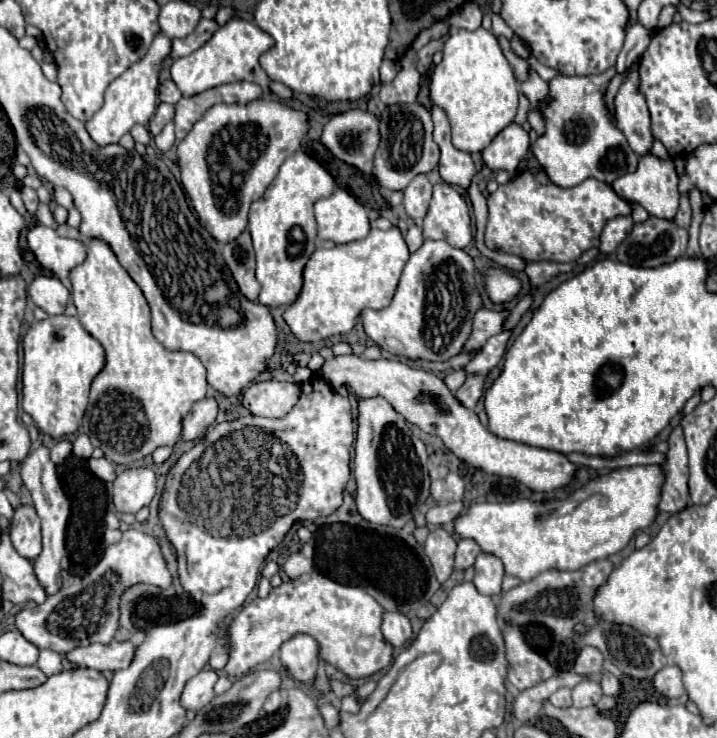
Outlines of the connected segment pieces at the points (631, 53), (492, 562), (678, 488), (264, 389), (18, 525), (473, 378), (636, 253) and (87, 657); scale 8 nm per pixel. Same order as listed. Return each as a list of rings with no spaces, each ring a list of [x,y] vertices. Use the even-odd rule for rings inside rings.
[[[640,23],[632,25],[626,33],[626,41],[624,41],[624,47],[618,55],[618,61],[616,61],[616,73],[626,73],[632,63],[636,59],[640,59],[640,55],[644,53],[644,49],[648,47],[650,43],[650,31],[644,29]]]
[[[478,553],[474,569],[476,569],[474,585],[480,593],[490,597],[496,597],[502,593],[500,585],[504,579],[504,565],[500,565],[498,557],[492,557],[492,553]]]
[[[676,425],[668,437],[668,461],[662,465],[666,471],[666,483],[664,483],[664,497],[660,503],[662,511],[676,513],[684,509],[690,501],[688,497],[688,457],[686,457],[686,445],[682,427]]]
[[[268,379],[252,383],[242,395],[242,405],[258,417],[284,417],[296,405],[298,397],[298,385]]]
[[[20,505],[18,509],[14,509],[14,517],[10,525],[10,539],[22,557],[34,561],[40,555],[42,551],[40,519],[32,505]]]
[[[468,375],[466,383],[456,391],[458,401],[460,401],[464,407],[474,409],[476,403],[478,403],[478,399],[480,399],[482,393],[484,393],[484,383],[486,383],[486,379],[488,379],[486,375]]]
[[[648,217],[646,221],[636,223],[634,229],[628,233],[628,237],[618,245],[616,257],[622,263],[634,265],[634,267],[658,267],[664,263],[672,263],[678,257],[684,257],[686,245],[688,245],[688,231],[684,227],[678,227],[674,219]]]
[[[110,641],[110,643],[92,643],[88,647],[76,647],[66,657],[80,665],[96,671],[118,671],[132,663],[136,645],[132,641]]]

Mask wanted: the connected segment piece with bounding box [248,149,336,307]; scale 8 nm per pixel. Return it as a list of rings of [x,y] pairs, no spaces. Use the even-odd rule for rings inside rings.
[[[304,149],[290,155],[262,199],[254,201],[248,215],[248,229],[256,251],[256,277],[262,283],[258,301],[268,307],[290,305],[302,289],[302,269],[316,247],[316,217],[312,213],[318,199],[330,197],[336,189],[334,177]]]

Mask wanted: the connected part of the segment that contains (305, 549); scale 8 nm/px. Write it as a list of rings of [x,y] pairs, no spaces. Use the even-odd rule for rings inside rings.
[[[306,543],[306,545],[302,545],[300,551],[296,551],[288,557],[288,561],[284,563],[284,571],[290,579],[296,579],[304,573],[310,573],[312,565],[314,565],[314,547],[310,543]]]

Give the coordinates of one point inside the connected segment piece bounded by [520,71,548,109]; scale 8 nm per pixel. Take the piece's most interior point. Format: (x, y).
(536, 90)

